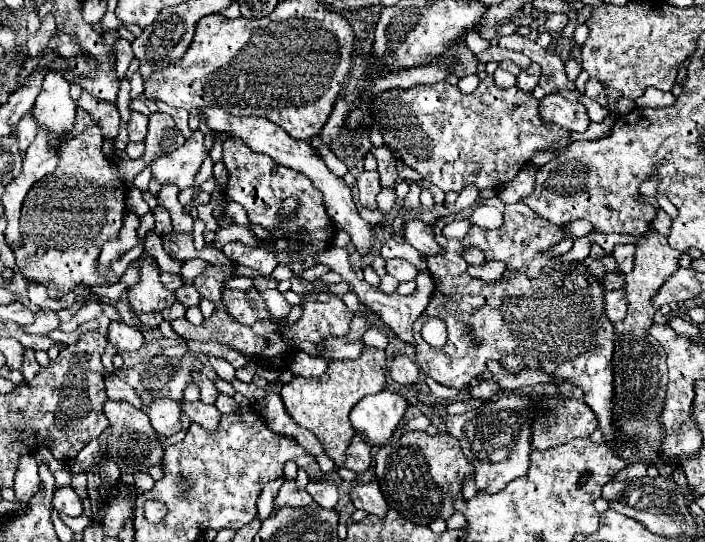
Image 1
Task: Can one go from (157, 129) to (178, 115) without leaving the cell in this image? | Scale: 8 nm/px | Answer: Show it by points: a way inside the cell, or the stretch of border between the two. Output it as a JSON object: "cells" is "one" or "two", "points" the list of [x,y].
{"cells":"two","points":[[160,113],[172,116],[178,130],[187,139]]}

